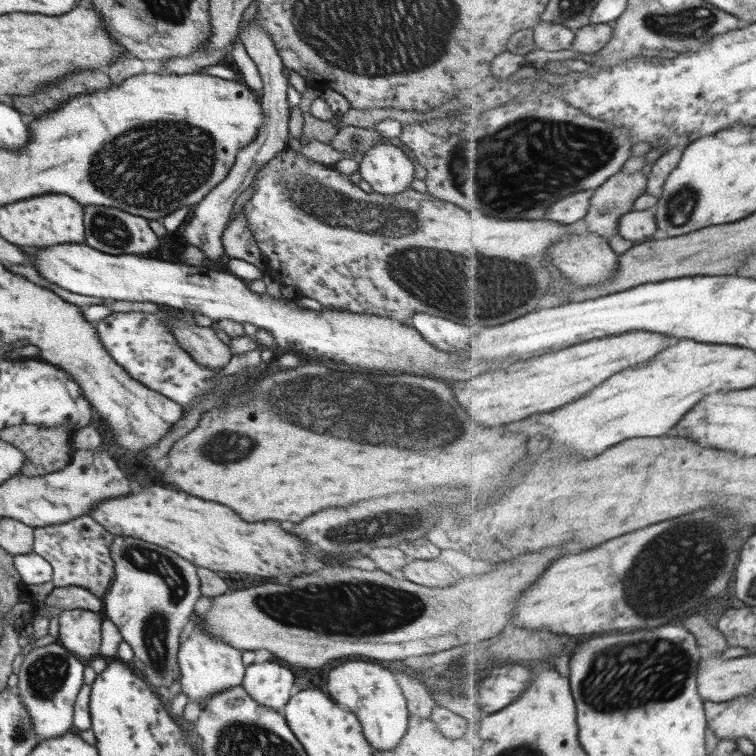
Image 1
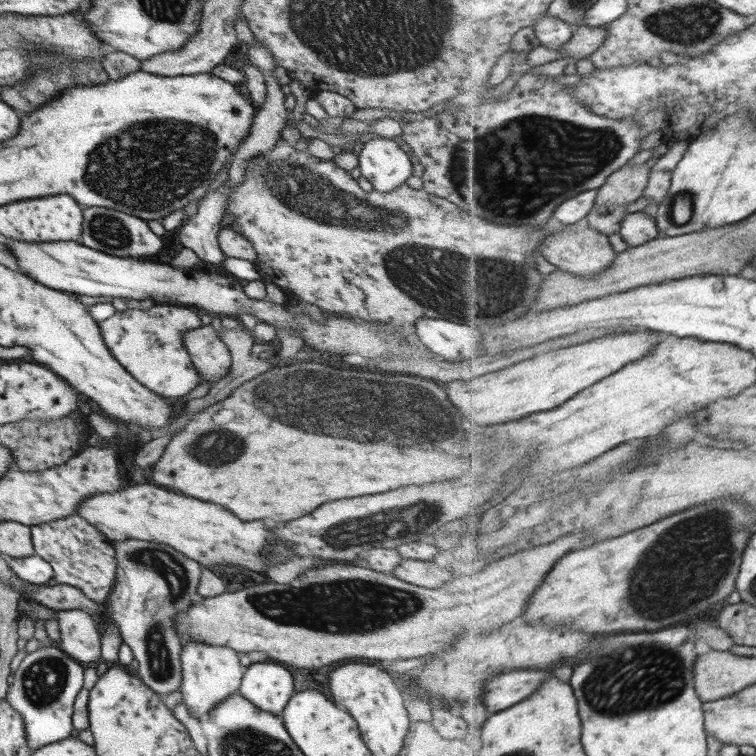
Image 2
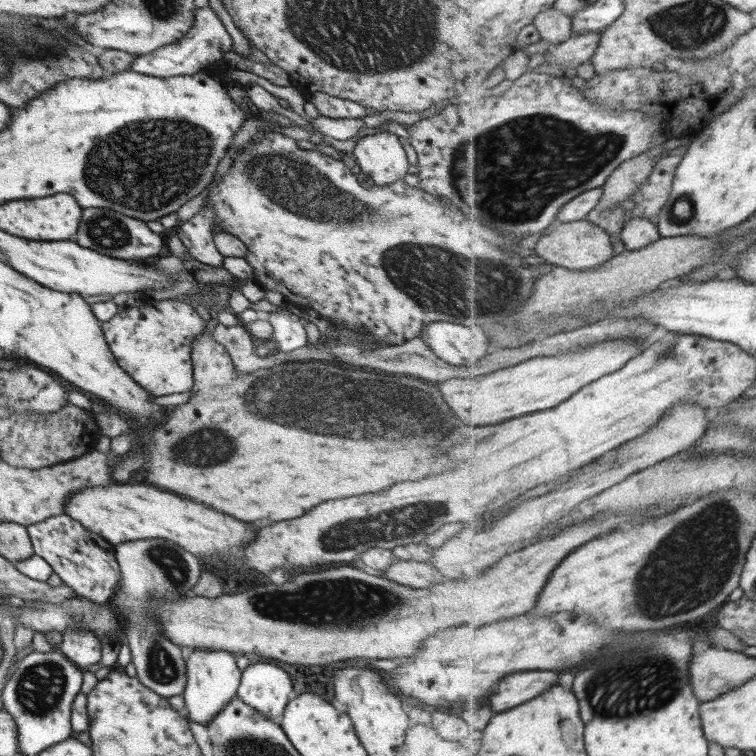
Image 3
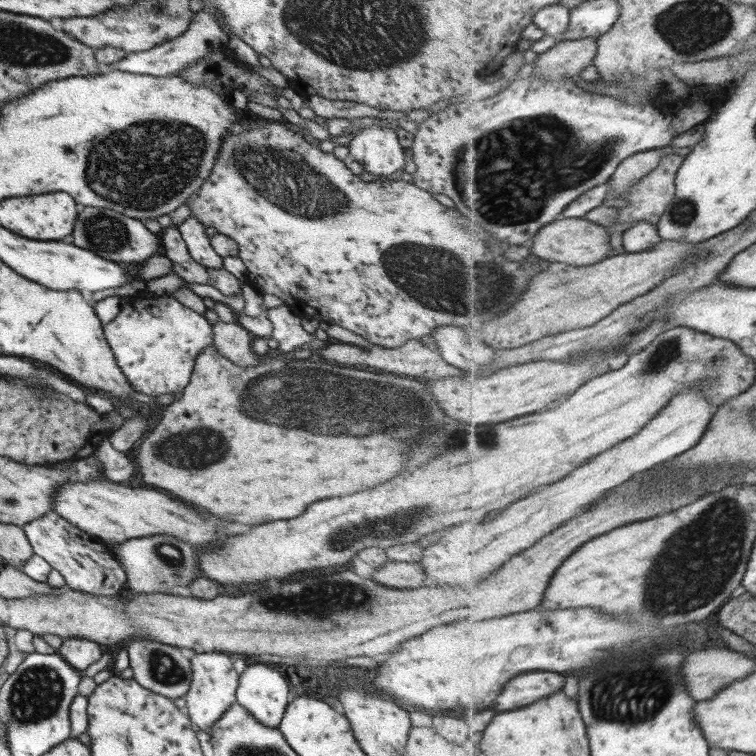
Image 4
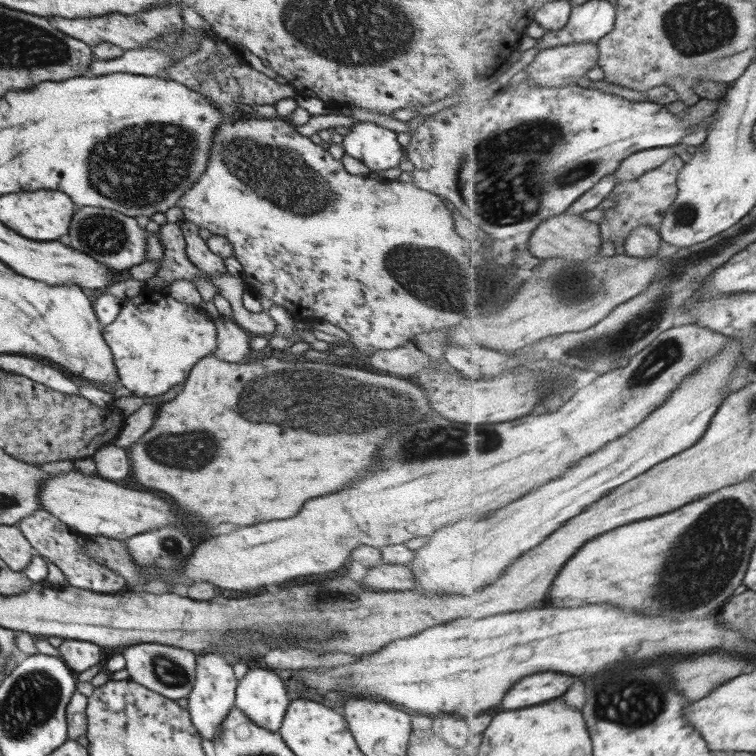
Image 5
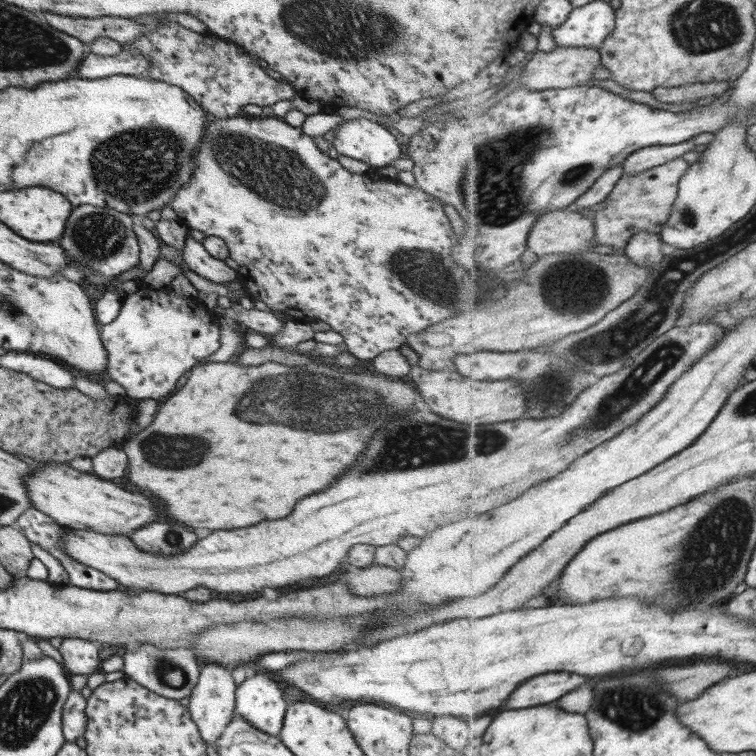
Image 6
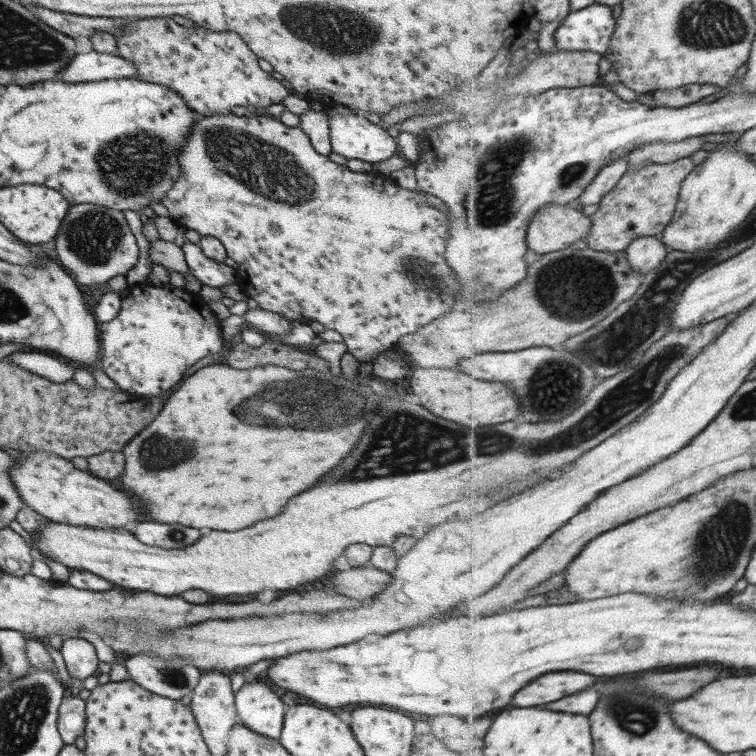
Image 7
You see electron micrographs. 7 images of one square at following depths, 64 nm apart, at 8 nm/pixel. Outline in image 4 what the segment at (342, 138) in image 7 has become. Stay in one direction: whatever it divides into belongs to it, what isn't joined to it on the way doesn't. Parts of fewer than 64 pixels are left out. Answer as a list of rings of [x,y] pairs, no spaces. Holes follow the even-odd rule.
[[[375,124],[370,127],[362,126],[360,131],[354,130],[353,133],[355,136],[349,143],[349,154],[354,160],[362,164],[366,172],[378,176],[390,176],[390,174],[394,174],[398,170],[404,170],[406,164],[405,148],[400,145],[394,129],[382,128]]]

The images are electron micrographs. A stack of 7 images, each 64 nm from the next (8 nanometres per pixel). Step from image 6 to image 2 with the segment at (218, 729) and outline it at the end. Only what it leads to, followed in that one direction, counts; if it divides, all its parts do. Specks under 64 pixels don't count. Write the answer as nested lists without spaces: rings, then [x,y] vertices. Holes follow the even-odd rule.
[[[200,641],[183,642],[180,661],[182,680],[180,692],[188,708],[194,710],[192,716],[200,718],[209,713],[220,701],[239,690],[246,668],[239,662],[240,654],[233,648],[206,644]]]

